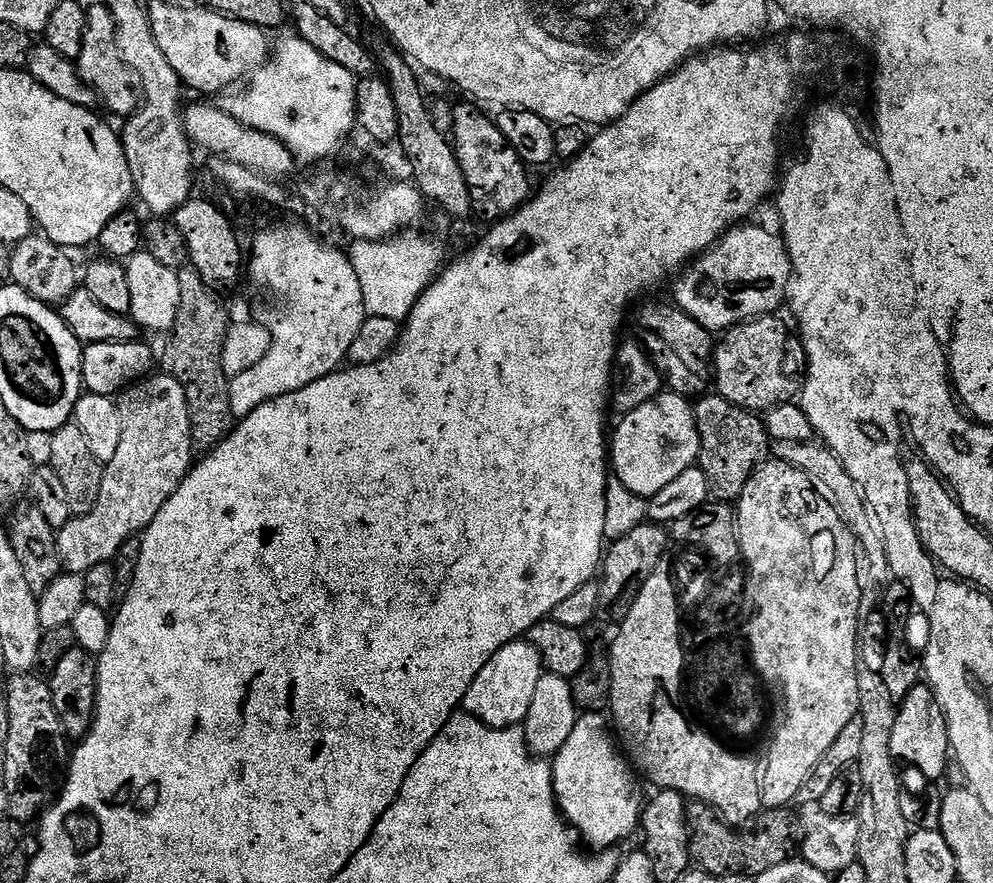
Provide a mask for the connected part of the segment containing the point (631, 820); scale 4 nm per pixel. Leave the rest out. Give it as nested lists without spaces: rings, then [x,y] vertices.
[[[584,712],[577,719],[570,738],[566,738],[551,761],[551,766],[556,803],[560,805],[565,821],[582,840],[584,835],[585,842],[596,847],[593,849],[611,849],[635,828],[637,831],[642,820],[642,799],[636,789],[638,776],[633,765],[622,755],[607,715]]]

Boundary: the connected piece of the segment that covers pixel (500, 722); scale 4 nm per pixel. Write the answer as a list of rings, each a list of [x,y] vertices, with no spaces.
[[[521,638],[502,646],[486,666],[474,678],[468,695],[464,697],[463,707],[471,715],[480,717],[489,728],[514,728],[523,725],[528,717],[530,702],[534,698],[534,689],[546,675],[544,659],[527,639]]]

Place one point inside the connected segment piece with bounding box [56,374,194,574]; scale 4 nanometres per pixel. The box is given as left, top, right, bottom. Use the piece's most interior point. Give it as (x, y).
(155, 456)

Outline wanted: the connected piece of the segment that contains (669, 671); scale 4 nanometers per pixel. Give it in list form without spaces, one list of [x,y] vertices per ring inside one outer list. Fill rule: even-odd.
[[[661,566],[650,574],[628,613],[619,621],[620,633],[612,644],[608,661],[612,675],[610,716],[627,759],[643,779],[645,776],[650,783],[657,784],[657,789],[680,792],[689,801],[710,805],[727,825],[748,826],[744,824],[750,823],[752,819],[755,821],[762,812],[757,761],[731,752],[728,749],[731,747],[725,746],[711,732],[707,732],[689,715],[685,706],[677,705],[677,673],[686,672],[686,650],[676,641],[676,604],[673,603],[672,586],[669,584],[673,573],[666,568]]]

